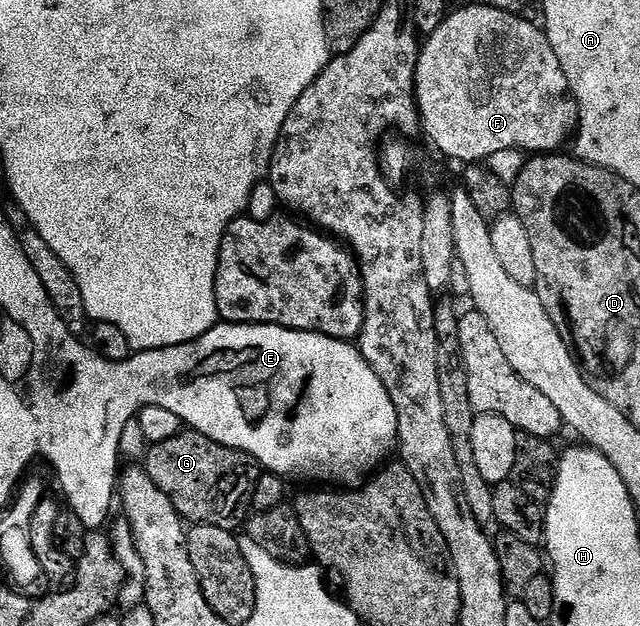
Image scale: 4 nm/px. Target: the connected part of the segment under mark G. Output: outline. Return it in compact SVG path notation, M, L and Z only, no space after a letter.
M183 431L172 439L164 439L164 443L150 445L144 468L152 483L172 501L183 522L231 531L243 528L251 508L254 485L260 476L260 466L253 457L193 431Z

